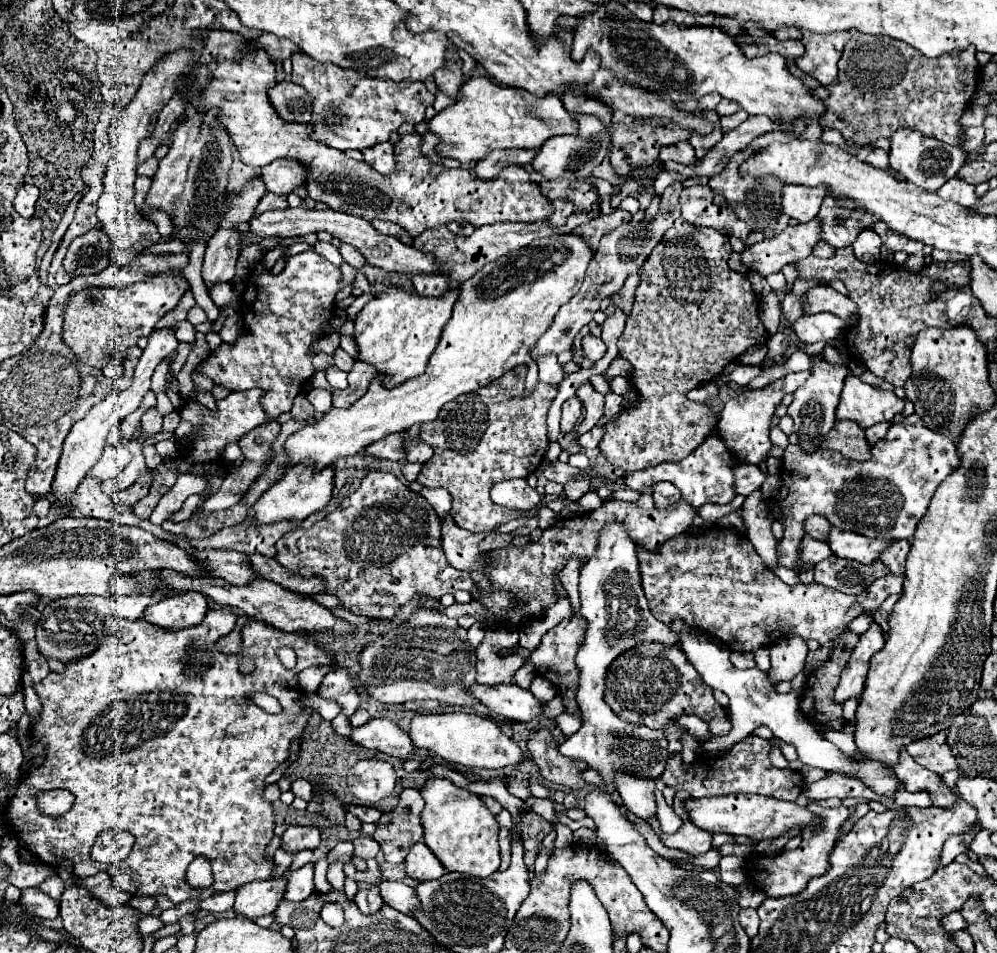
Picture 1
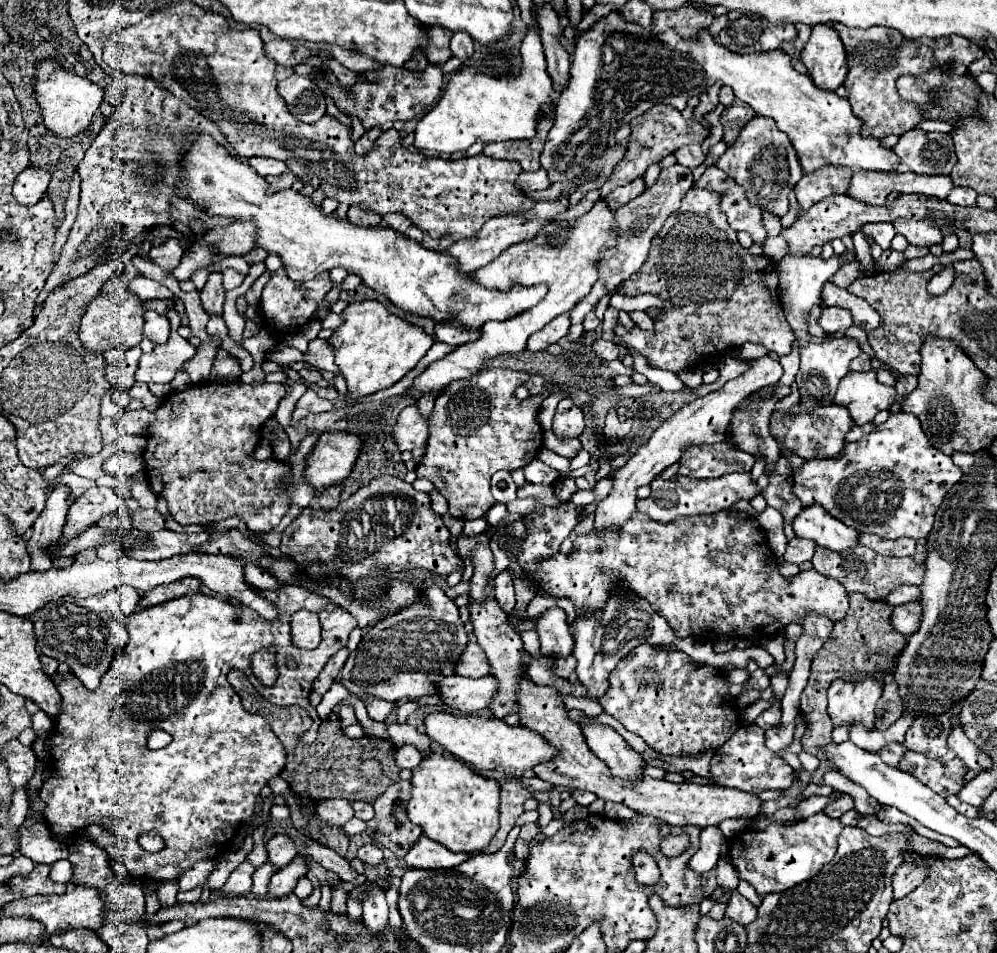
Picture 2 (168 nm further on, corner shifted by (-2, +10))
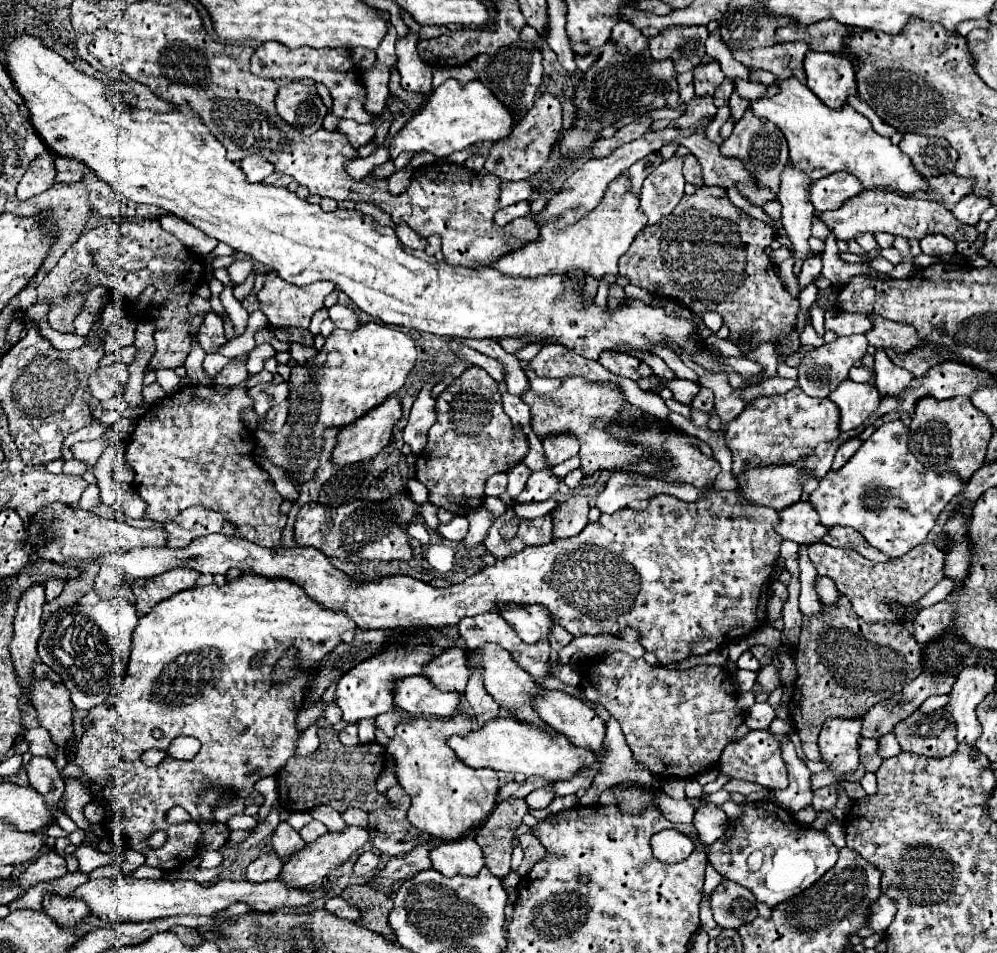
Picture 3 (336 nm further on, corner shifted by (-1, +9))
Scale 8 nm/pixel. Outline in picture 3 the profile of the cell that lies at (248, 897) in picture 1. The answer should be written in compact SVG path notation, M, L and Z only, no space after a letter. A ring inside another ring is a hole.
M349 827L343 833L327 833L321 839L317 839L315 843L307 843L297 855L293 855L289 859L289 863L283 867L281 871L281 881L287 881L287 885L313 885L317 881L321 881L325 875L329 875L337 865L345 863L345 859L349 855L353 855L361 845L365 845L365 841L369 839L367 829L363 827Z

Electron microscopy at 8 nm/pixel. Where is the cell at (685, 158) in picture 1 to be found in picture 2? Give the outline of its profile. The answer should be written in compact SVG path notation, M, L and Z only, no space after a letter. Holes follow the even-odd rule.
M698 144L682 146L680 150L674 152L674 156L678 158L678 164L682 164L682 166L686 166L686 168L690 168L690 170L698 168L698 166L706 160L706 156L704 156L704 152L702 152L702 148L700 148Z

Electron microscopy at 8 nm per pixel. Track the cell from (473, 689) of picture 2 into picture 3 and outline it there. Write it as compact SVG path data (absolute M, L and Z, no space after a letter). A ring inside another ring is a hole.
M423 675L405 677L395 683L395 705L409 715L433 715L433 717L453 717L459 713L463 693L443 693L435 689L431 681Z

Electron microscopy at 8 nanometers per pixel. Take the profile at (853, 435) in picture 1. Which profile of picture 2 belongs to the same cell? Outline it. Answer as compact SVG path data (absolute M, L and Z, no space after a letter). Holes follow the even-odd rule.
M836 404L824 406L824 408L814 408L814 410L804 410L800 406L794 406L790 410L774 410L770 416L770 434L776 438L776 442L804 458L804 460L814 460L814 458L832 458L838 456L844 448L844 436L852 428L852 418L848 416L846 408L840 408Z

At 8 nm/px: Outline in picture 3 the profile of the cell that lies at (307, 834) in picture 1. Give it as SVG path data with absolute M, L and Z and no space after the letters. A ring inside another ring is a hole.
M263 853L259 859L255 859L247 867L247 881L253 881L253 883L271 881L271 879L279 877L283 865L285 863L281 861L281 857L277 853Z

